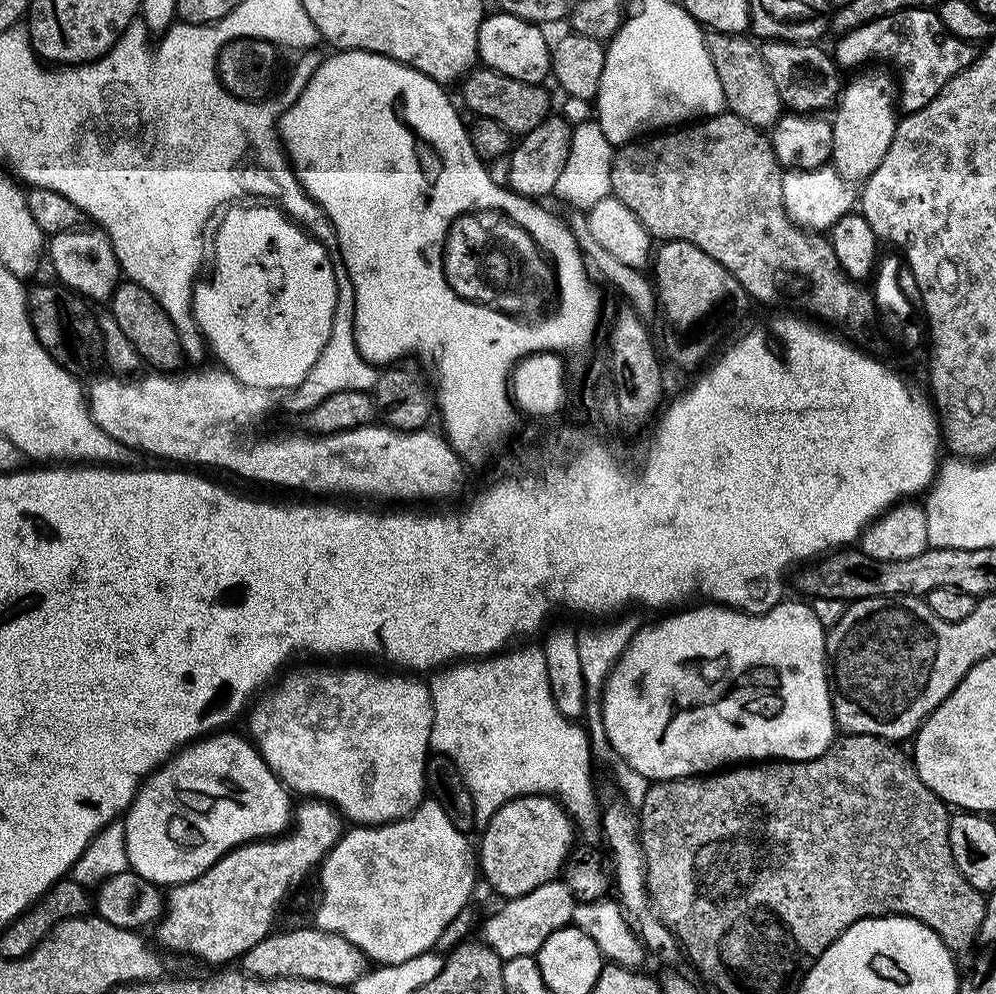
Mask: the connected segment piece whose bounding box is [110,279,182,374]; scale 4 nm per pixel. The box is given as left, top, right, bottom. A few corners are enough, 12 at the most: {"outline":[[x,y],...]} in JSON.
{"outline":[[134,281],[117,283],[110,314],[149,369],[182,363],[174,323]]}

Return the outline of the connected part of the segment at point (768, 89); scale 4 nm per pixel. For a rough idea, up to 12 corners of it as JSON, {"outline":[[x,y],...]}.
{"outline":[[743,32],[706,39],[727,111],[755,128],[782,115],[760,44]]}

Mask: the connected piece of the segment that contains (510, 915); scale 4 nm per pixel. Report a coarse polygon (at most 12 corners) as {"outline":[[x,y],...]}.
{"outline":[[553,882],[504,905],[482,940],[505,961],[535,956],[572,924],[577,901]]}

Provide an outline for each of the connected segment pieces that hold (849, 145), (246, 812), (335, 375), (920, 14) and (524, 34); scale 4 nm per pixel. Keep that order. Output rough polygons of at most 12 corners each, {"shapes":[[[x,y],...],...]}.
{"shapes":[[[872,66],[843,85],[830,164],[863,182],[896,133],[894,80]],[[221,730],[141,784],[128,867],[195,880],[287,833],[289,789]],[[336,297],[330,338],[292,404],[371,393],[379,376],[354,340],[354,300]],[[907,8],[843,33],[834,59],[904,68],[898,104],[922,110],[978,55],[939,11]],[[499,10],[478,30],[479,63],[544,84],[545,29]]]}

